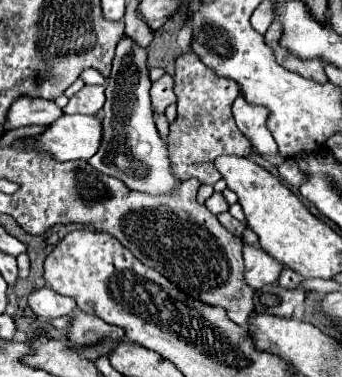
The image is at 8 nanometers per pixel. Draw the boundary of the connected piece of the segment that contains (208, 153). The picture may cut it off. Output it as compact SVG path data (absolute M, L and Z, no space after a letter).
M183 53L175 61L175 95L177 95L177 119L169 131L169 159L173 171L181 179L199 179L201 183L215 185L221 173L215 169L219 155L251 157L251 141L237 129L231 115L231 105L239 95L239 85L229 77L219 77L207 67L195 53Z

